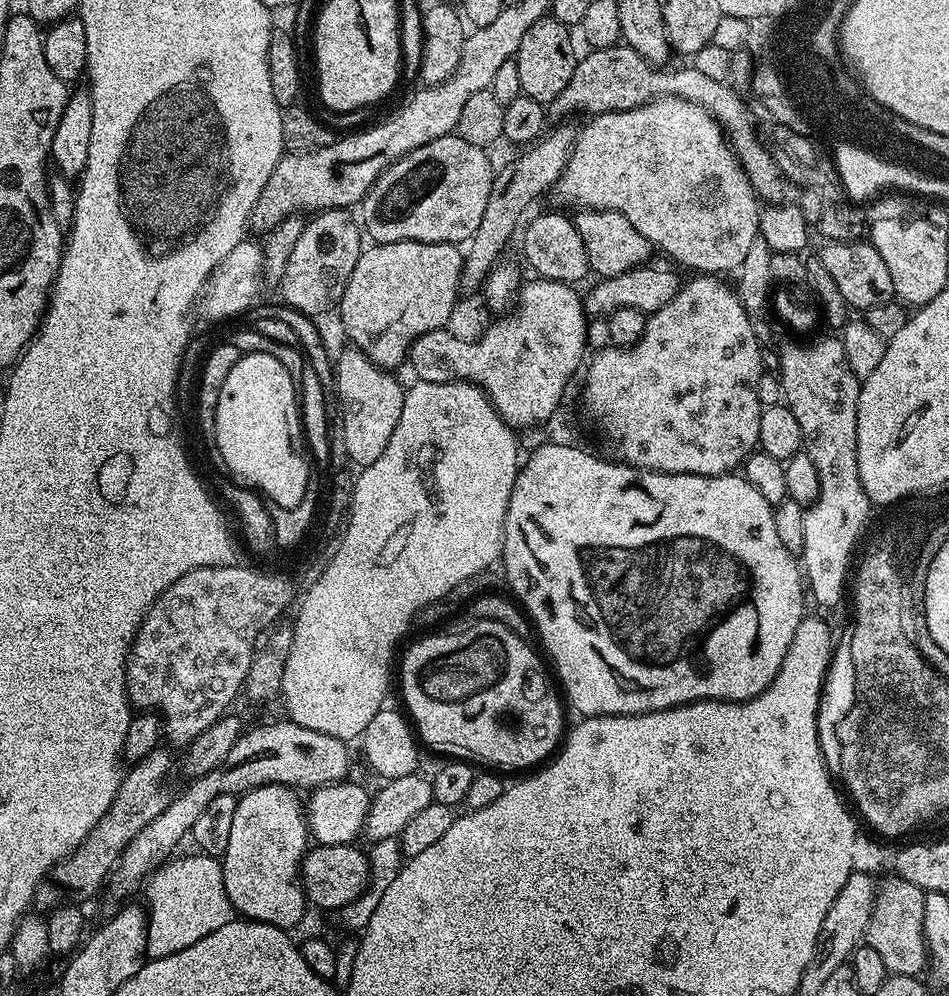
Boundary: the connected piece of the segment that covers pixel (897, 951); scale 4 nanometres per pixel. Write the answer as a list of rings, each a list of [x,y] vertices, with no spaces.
[[[891,878],[879,885],[873,913],[870,914],[866,935],[867,947],[872,948],[886,965],[886,970],[894,976],[919,977],[920,971],[929,967],[928,947],[924,943],[923,904],[925,891],[914,882]]]

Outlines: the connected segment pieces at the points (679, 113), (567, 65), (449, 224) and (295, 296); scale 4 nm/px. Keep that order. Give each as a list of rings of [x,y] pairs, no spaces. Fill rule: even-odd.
[[[660,96],[657,100],[651,100],[649,104],[621,112],[602,112],[593,115],[589,120],[592,121],[584,129],[582,127],[579,129],[570,158],[555,182],[554,193],[556,192],[557,198],[564,204],[577,204],[575,207],[580,210],[597,208],[622,214],[622,218],[626,218],[626,222],[630,222],[630,226],[634,226],[634,230],[638,230],[638,234],[642,234],[642,238],[650,241],[653,249],[660,251],[661,248],[670,259],[677,260],[681,264],[681,266],[679,265],[681,269],[693,268],[691,271],[696,274],[735,273],[742,266],[743,258],[748,253],[750,246],[754,244],[756,237],[759,237],[762,204],[756,191],[752,188],[748,176],[737,162],[736,154],[733,152],[727,136],[724,135],[720,123],[702,106],[677,96]]]
[[[546,15],[538,22],[534,22],[530,30],[526,30],[516,51],[514,59],[518,66],[518,79],[522,82],[520,91],[543,106],[558,98],[558,94],[566,90],[570,78],[574,75],[578,51],[576,52],[575,46],[572,45],[572,36],[568,32],[571,32],[569,25]]]
[[[457,134],[443,136],[426,146],[418,146],[401,160],[396,160],[376,181],[362,201],[364,220],[362,228],[369,241],[378,244],[390,242],[422,242],[423,244],[463,245],[472,239],[472,235],[482,223],[482,213],[486,210],[486,201],[490,198],[490,186],[494,167],[488,161],[489,153],[483,148],[471,145]]]
[[[344,208],[323,209],[305,223],[278,287],[281,301],[288,307],[316,318],[339,303],[364,249],[361,227],[352,214]]]

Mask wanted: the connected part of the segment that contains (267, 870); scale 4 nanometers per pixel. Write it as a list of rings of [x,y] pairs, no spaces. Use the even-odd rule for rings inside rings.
[[[263,784],[261,788],[252,788],[249,792],[243,793],[236,801],[236,809],[233,814],[233,821],[230,822],[229,841],[226,850],[222,855],[222,883],[226,886],[226,894],[230,898],[233,909],[245,920],[257,920],[263,924],[269,924],[275,928],[292,930],[292,927],[304,916],[306,909],[306,897],[304,886],[300,882],[300,864],[308,855],[310,847],[310,833],[308,830],[308,817],[305,805],[299,800],[297,789],[287,784]]]

